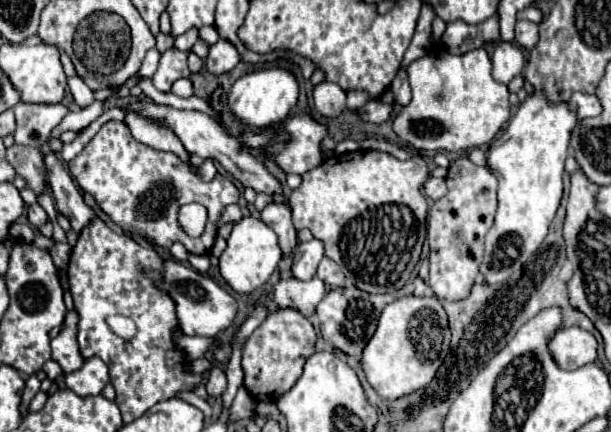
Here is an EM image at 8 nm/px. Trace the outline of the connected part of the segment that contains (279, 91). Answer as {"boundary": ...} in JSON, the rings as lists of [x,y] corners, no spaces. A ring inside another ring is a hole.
{"boundary":[[[258,68],[258,70],[244,74],[242,78],[238,78],[234,82],[230,96],[228,96],[228,104],[234,112],[234,116],[238,116],[244,124],[264,128],[268,124],[282,122],[290,114],[292,106],[296,106],[298,92],[300,92],[298,80],[290,70],[286,70],[286,68]]]}

